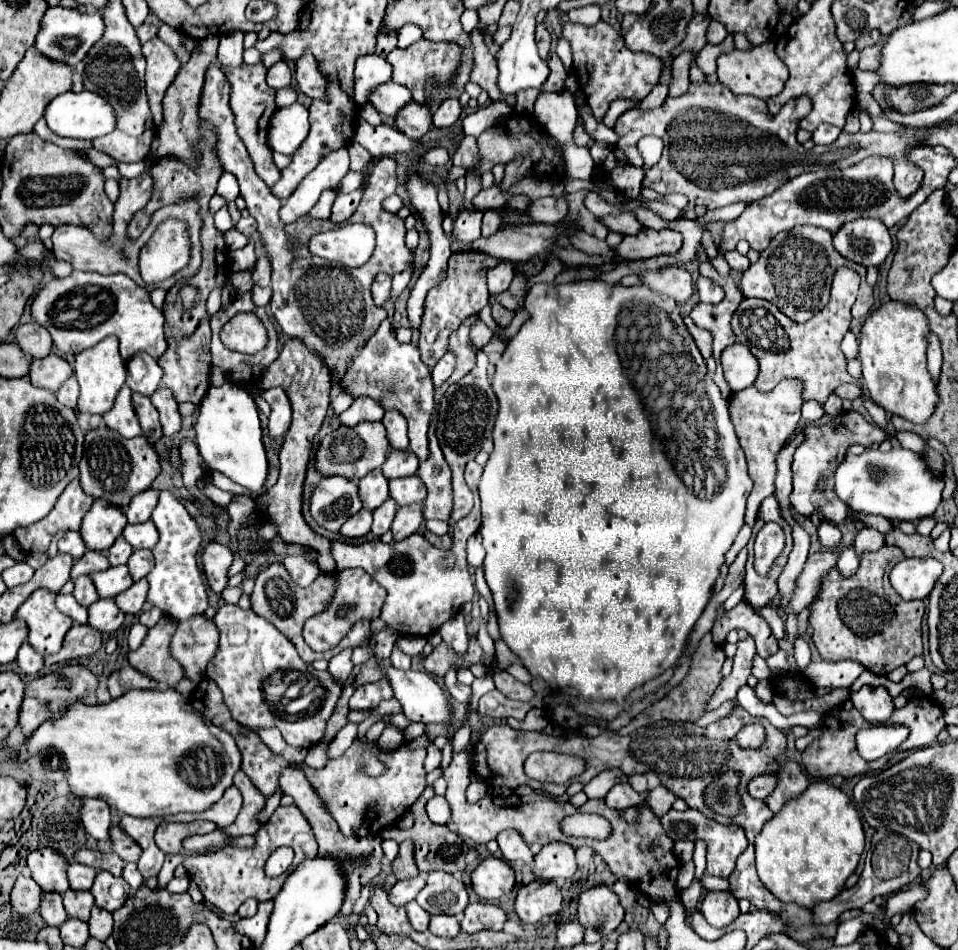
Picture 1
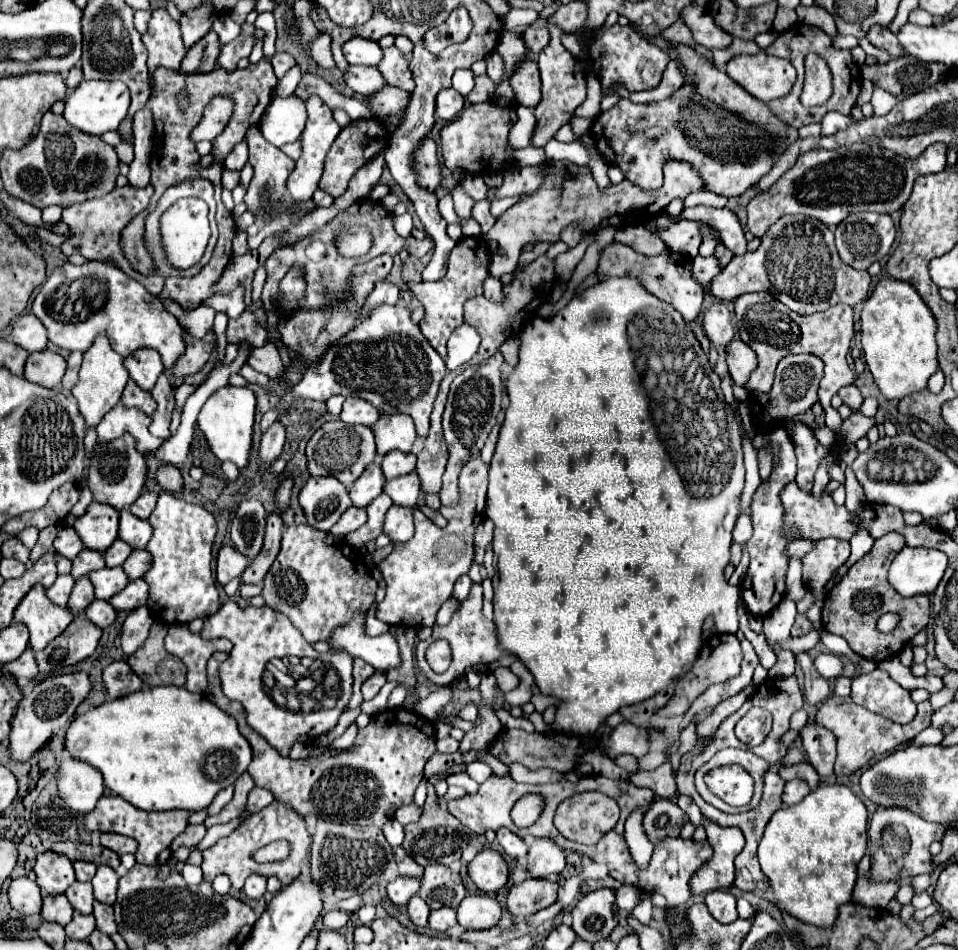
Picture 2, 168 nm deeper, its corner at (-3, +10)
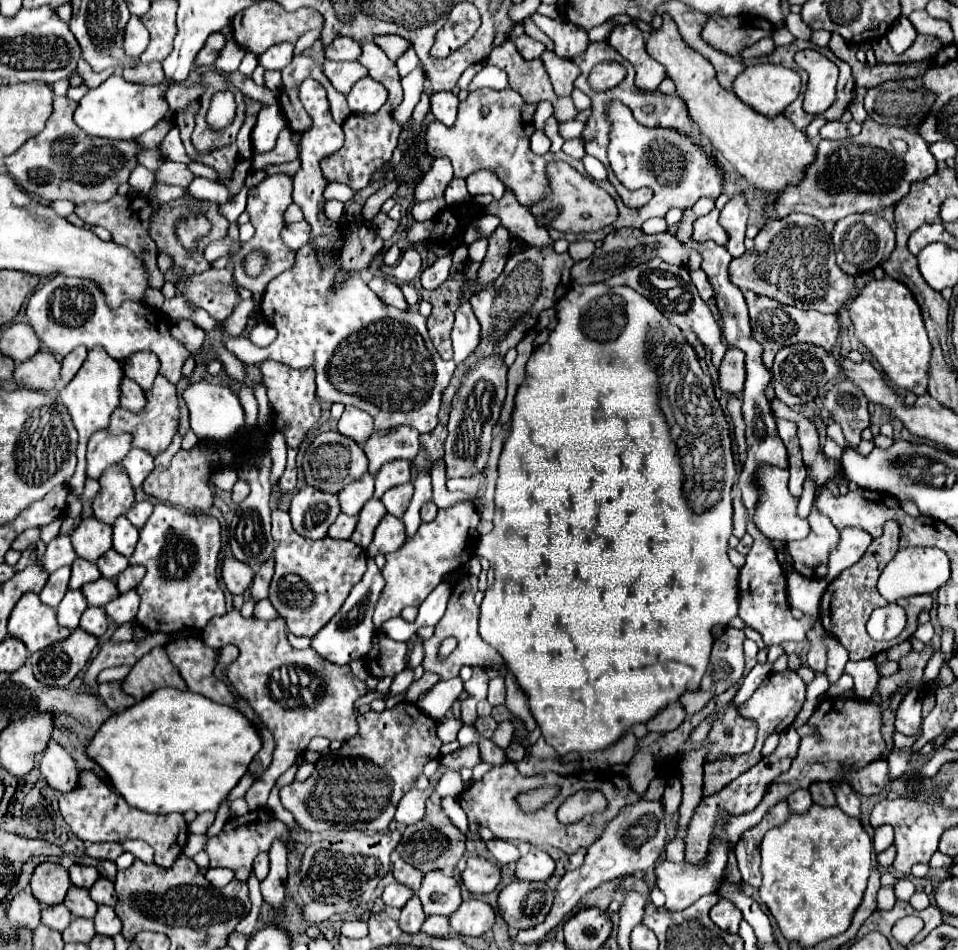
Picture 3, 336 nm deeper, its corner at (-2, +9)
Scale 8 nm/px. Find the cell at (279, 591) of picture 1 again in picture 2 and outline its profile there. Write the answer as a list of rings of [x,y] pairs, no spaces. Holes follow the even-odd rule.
[[[292,524],[284,530],[282,534],[282,550],[278,554],[278,558],[274,560],[272,568],[266,574],[264,580],[264,588],[262,588],[262,596],[266,600],[266,604],[282,614],[286,614],[292,624],[302,632],[302,636],[314,644],[318,640],[328,640],[332,630],[340,624],[346,624],[356,610],[364,608],[368,610],[374,604],[374,596],[378,590],[378,582],[372,578],[372,572],[368,576],[368,564],[364,560],[364,554],[350,546],[350,554],[344,546],[338,544],[326,544],[328,534],[308,526],[308,524]]]

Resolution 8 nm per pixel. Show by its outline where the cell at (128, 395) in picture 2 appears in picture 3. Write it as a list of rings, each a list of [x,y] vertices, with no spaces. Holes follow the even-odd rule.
[[[123,379],[121,383],[121,409],[127,409],[131,413],[139,413],[143,407],[147,405],[147,397],[141,391],[141,387],[137,383],[133,383],[133,379]]]

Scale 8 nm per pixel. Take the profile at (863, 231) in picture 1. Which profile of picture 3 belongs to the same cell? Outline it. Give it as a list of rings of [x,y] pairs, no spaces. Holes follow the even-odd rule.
[[[873,213],[847,215],[845,219],[835,223],[831,237],[835,243],[837,265],[849,275],[861,275],[861,273],[873,271],[877,265],[881,265],[883,261],[889,259],[889,255],[895,247],[895,233],[893,233],[891,225]]]

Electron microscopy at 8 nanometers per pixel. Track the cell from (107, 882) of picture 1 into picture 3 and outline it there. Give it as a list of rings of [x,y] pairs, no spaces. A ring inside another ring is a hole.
[[[99,877],[93,887],[91,887],[91,899],[97,903],[97,905],[109,905],[109,907],[115,907],[117,903],[117,895],[115,895],[115,887],[109,879],[105,877]]]

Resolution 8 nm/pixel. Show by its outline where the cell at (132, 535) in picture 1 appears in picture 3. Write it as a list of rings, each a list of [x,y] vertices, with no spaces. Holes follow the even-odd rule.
[[[117,517],[113,523],[113,549],[119,551],[121,555],[129,557],[135,551],[135,545],[139,541],[139,529],[127,519],[127,517]]]

